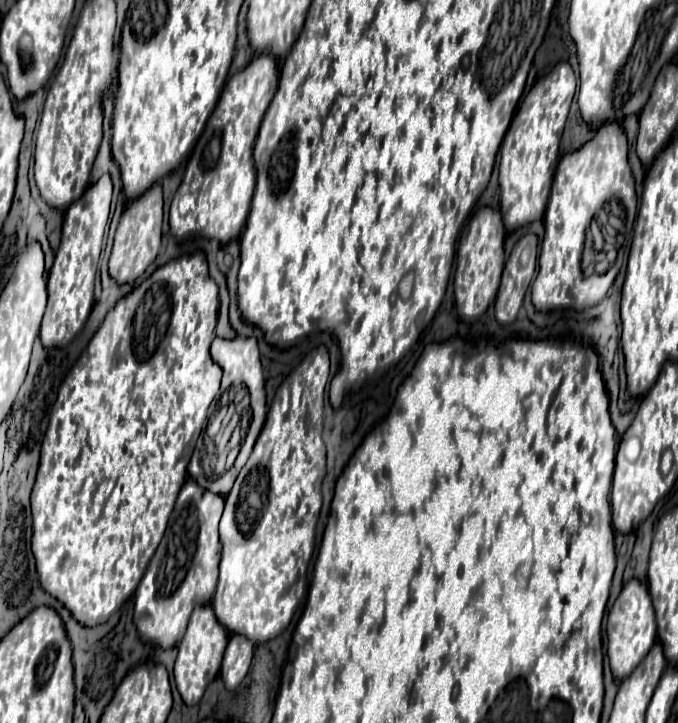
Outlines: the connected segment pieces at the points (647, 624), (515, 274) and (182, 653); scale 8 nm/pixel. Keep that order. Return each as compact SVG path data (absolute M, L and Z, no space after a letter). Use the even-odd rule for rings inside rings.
M631 579L623 587L623 591L621 591L619 599L615 601L615 605L611 607L609 621L607 621L607 637L609 637L607 655L609 655L611 671L617 679L629 677L631 671L643 661L643 657L655 645L655 637L657 637L655 611L653 611L653 605L651 605L649 589L639 579Z
M527 233L513 249L503 269L501 287L495 301L495 317L501 325L511 325L523 305L527 287L533 281L537 265L537 237Z
M201 605L199 609L195 609L195 613L191 615L187 633L185 633L183 641L179 643L179 655L175 661L175 683L177 683L177 689L179 689L185 705L189 705L189 707L197 705L201 701L207 685L217 677L227 641L229 641L229 633L227 633L227 629L223 629L223 625L219 625L211 605Z

